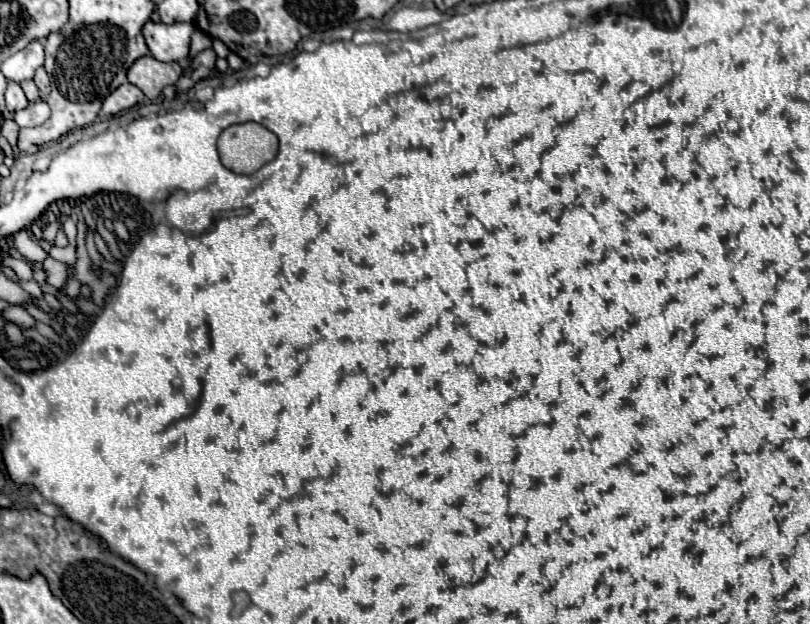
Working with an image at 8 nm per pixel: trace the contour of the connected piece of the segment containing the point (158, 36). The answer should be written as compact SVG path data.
M148 20L142 28L144 40L152 56L160 62L178 62L188 56L192 24L164 24Z

